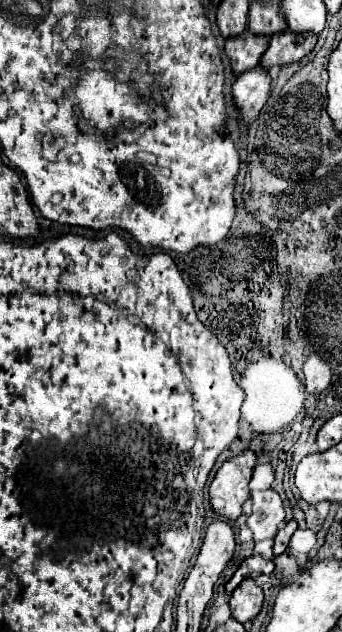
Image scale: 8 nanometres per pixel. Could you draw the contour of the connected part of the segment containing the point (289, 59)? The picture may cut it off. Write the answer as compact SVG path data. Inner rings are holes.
M283 32L283 36L271 36L269 48L261 56L261 68L269 72L273 66L289 66L301 62L313 48L315 36L293 36L291 32Z

